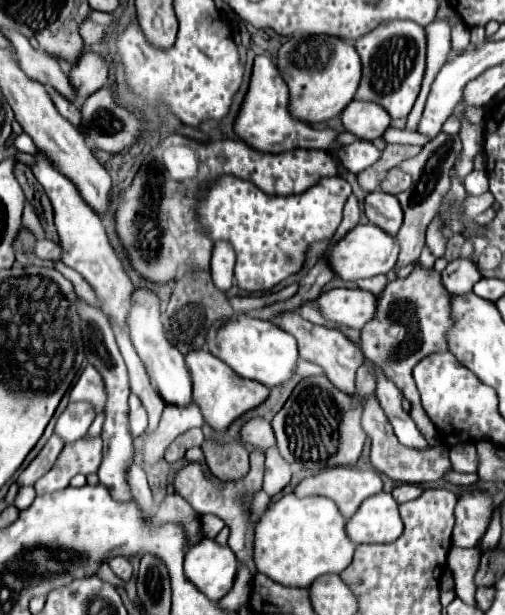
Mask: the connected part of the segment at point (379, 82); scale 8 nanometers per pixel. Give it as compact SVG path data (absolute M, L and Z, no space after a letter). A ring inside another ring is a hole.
M386 20L380 28L360 36L354 42L362 60L362 80L354 100L366 100L380 104L390 118L406 118L420 92L420 82L426 68L426 34L416 22L410 20Z

